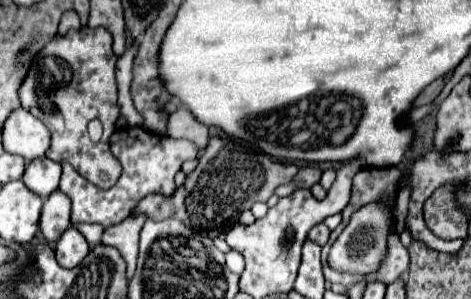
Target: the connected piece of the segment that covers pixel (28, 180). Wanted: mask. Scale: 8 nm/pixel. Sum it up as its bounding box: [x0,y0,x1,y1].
[23,157,61,197]

